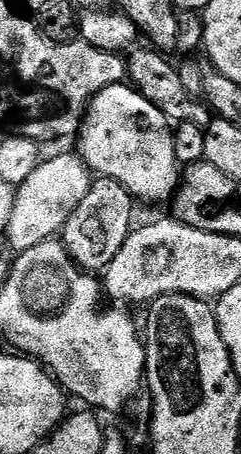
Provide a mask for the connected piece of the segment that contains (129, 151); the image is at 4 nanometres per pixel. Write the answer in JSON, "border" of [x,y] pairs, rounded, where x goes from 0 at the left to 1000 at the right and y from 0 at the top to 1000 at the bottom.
{"border":[[[539,185],[456,189],[361,231],[320,297],[324,346],[415,392],[465,392],[581,447],[722,438],[751,368],[718,335],[718,286],[693,258]]]}

